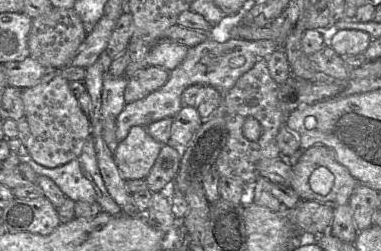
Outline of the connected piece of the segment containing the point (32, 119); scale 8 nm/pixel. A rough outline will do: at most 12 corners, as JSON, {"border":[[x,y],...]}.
{"border":[[60,69],[22,89],[28,155],[77,158],[91,121]]}

